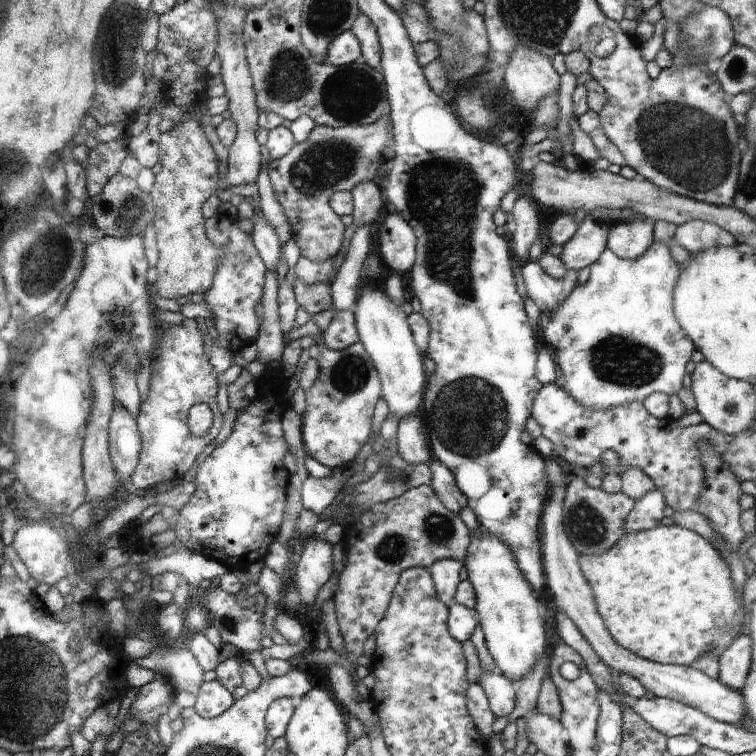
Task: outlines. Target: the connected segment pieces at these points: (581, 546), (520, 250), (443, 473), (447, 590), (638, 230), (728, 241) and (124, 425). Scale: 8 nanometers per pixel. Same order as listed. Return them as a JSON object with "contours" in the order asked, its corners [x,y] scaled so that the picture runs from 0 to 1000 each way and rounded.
{"contours":[[[[758,628],[751,631],[747,642],[747,664],[745,671],[745,694],[749,709],[766,734],[787,733],[794,735],[804,730],[815,716],[828,705],[829,683],[839,672],[840,661],[823,649],[803,652],[795,646],[780,646],[774,634]]],[[[687,259],[676,283],[683,294],[683,304],[673,310],[681,341],[687,343],[688,347],[696,347],[700,344],[698,331],[701,325],[710,319],[720,303],[714,298],[717,294],[714,294],[714,283],[709,276],[709,266],[700,267],[696,259]]],[[[569,608],[566,616],[569,616],[569,622],[571,623],[567,643],[578,652],[585,667],[587,667],[595,677],[606,680],[608,672],[618,669],[618,664],[616,657],[606,646],[598,624],[595,624],[582,608]]],[[[603,738],[579,741],[578,745],[567,749],[569,758],[573,762],[573,770],[578,778],[578,788],[590,800],[597,799],[603,778],[610,771],[608,757],[612,750],[612,742],[603,741]]],[[[847,288],[836,291],[836,294],[817,294],[807,302],[804,328],[825,344],[844,344],[864,325],[862,320],[866,319],[862,315],[865,315],[862,312],[862,294],[857,296],[857,294],[849,294]]],[[[913,291],[896,299],[894,320],[910,331],[911,336],[923,336],[934,328],[971,325],[975,315],[954,298],[934,291]]],[[[161,534],[155,536],[152,540],[151,550],[147,558],[147,587],[148,603],[151,614],[153,614],[155,626],[163,638],[169,638],[177,630],[180,619],[187,607],[189,597],[189,579],[184,566],[184,553],[177,553],[175,545]]]]}

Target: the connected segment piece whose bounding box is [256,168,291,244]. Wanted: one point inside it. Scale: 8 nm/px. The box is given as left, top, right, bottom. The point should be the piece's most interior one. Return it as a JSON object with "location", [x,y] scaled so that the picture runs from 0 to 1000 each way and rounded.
{"location":[358,275]}

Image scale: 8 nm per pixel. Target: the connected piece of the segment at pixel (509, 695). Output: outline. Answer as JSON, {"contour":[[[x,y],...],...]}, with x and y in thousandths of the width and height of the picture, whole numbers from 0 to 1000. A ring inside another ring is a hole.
{"contour":[[[657,886],[639,889],[631,901],[647,923],[648,937],[659,950],[673,947],[683,934],[683,907]]]}

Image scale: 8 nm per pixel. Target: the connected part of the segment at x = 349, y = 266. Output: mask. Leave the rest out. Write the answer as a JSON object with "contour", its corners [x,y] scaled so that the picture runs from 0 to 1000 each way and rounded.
{"contour":[[[476,299],[463,315],[463,323],[454,348],[446,364],[437,376],[437,384],[443,410],[460,410],[468,413],[479,380],[476,357],[484,347],[484,339],[489,333],[489,300]]]}

